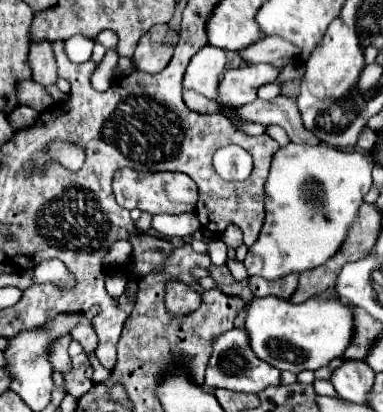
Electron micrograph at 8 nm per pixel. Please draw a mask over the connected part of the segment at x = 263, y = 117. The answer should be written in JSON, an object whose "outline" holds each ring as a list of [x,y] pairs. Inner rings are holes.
{"outline":[[[278,95],[272,101],[256,99],[254,103],[248,103],[244,107],[238,107],[238,117],[244,121],[254,121],[260,125],[280,125],[292,143],[306,143],[306,145],[318,145],[320,139],[306,131],[296,99]]]}

